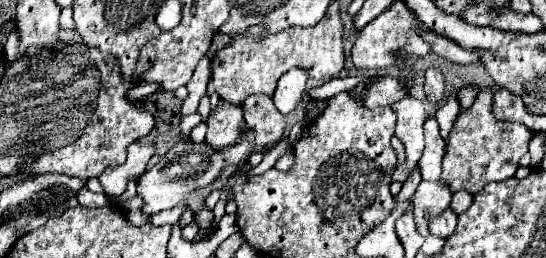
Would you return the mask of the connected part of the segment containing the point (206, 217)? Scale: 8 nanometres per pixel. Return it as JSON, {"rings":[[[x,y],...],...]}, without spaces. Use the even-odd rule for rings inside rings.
{"rings":[[[206,206],[196,214],[196,218],[194,218],[198,224],[200,224],[200,228],[202,228],[202,232],[200,232],[200,236],[196,238],[196,240],[204,240],[204,238],[208,238],[208,230],[210,230],[210,222],[212,222],[212,210],[208,210]]]}

